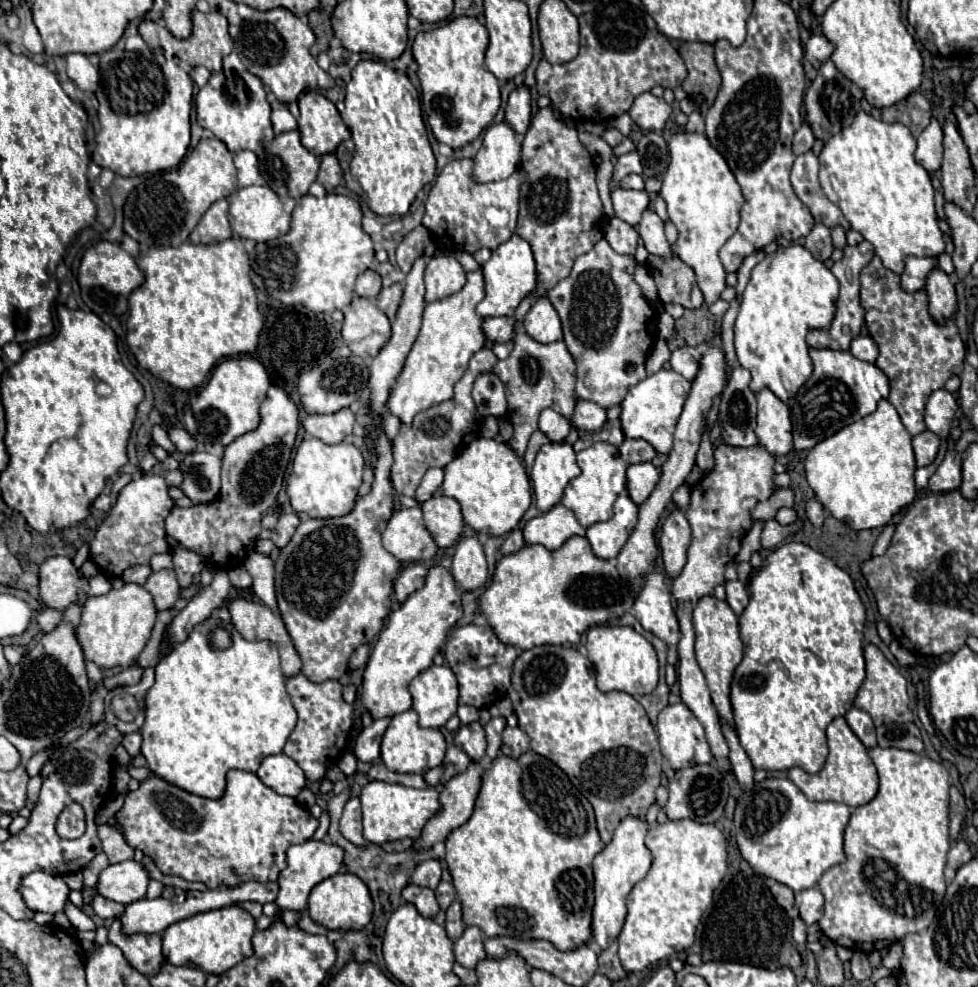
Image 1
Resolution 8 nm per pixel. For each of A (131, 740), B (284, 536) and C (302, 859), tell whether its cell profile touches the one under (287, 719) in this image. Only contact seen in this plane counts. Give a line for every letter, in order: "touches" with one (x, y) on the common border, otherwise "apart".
A: touches (142, 741)
B: apart
C: apart

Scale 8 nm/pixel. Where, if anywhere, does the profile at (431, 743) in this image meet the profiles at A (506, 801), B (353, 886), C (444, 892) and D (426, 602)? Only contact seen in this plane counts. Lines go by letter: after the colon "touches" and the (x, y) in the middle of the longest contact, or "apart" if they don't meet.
A: apart
B: apart
C: apart
D: touches (402, 712)

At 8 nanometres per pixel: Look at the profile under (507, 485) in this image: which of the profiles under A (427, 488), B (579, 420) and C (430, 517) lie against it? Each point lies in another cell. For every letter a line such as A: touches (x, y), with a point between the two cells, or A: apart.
A: touches (443, 479)
B: apart
C: touches (457, 502)

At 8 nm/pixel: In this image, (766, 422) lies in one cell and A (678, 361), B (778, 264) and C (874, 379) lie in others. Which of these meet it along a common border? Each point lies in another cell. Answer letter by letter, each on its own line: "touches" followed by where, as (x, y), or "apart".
A: apart
B: touches (773, 394)
C: touches (791, 427)

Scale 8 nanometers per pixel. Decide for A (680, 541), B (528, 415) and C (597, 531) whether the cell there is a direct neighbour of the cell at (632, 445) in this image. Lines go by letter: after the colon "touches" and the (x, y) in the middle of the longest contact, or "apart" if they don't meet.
A: apart
B: apart
C: apart

